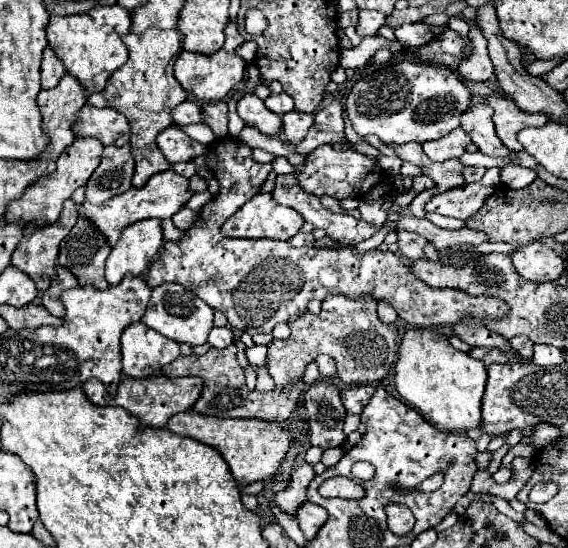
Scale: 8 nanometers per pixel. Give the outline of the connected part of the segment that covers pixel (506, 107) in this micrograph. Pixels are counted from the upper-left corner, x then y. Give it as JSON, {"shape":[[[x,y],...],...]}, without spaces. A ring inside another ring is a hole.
{"shape":[[[489,95],[487,103],[493,107],[493,123],[497,135],[503,141],[503,145],[511,151],[523,151],[523,145],[515,139],[517,131],[525,127],[543,127],[543,123],[547,123],[545,115],[523,113],[515,107],[515,103],[501,95]]]}

